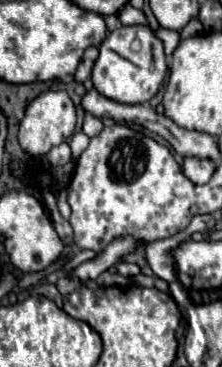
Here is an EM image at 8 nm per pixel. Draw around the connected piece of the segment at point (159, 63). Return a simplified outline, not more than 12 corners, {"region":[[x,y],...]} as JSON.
{"region":[[148,25],[112,31],[92,69],[114,101],[146,103],[166,55]]}

